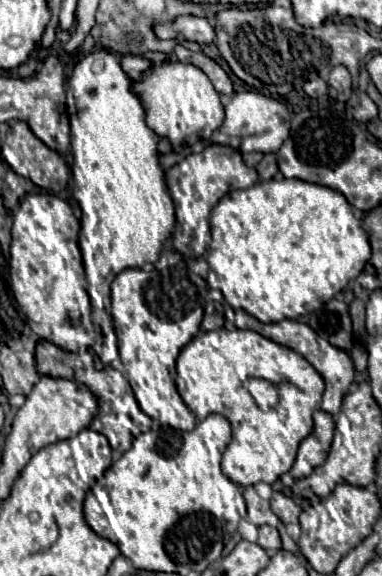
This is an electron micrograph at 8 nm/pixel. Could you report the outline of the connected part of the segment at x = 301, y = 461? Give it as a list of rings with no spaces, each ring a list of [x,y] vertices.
[[[317,409],[313,413],[313,421],[315,421],[313,433],[301,441],[295,465],[291,467],[291,475],[295,479],[307,477],[317,465],[323,465],[323,461],[327,459],[327,453],[331,449],[331,441],[333,441],[333,433],[335,433],[333,415]]]

